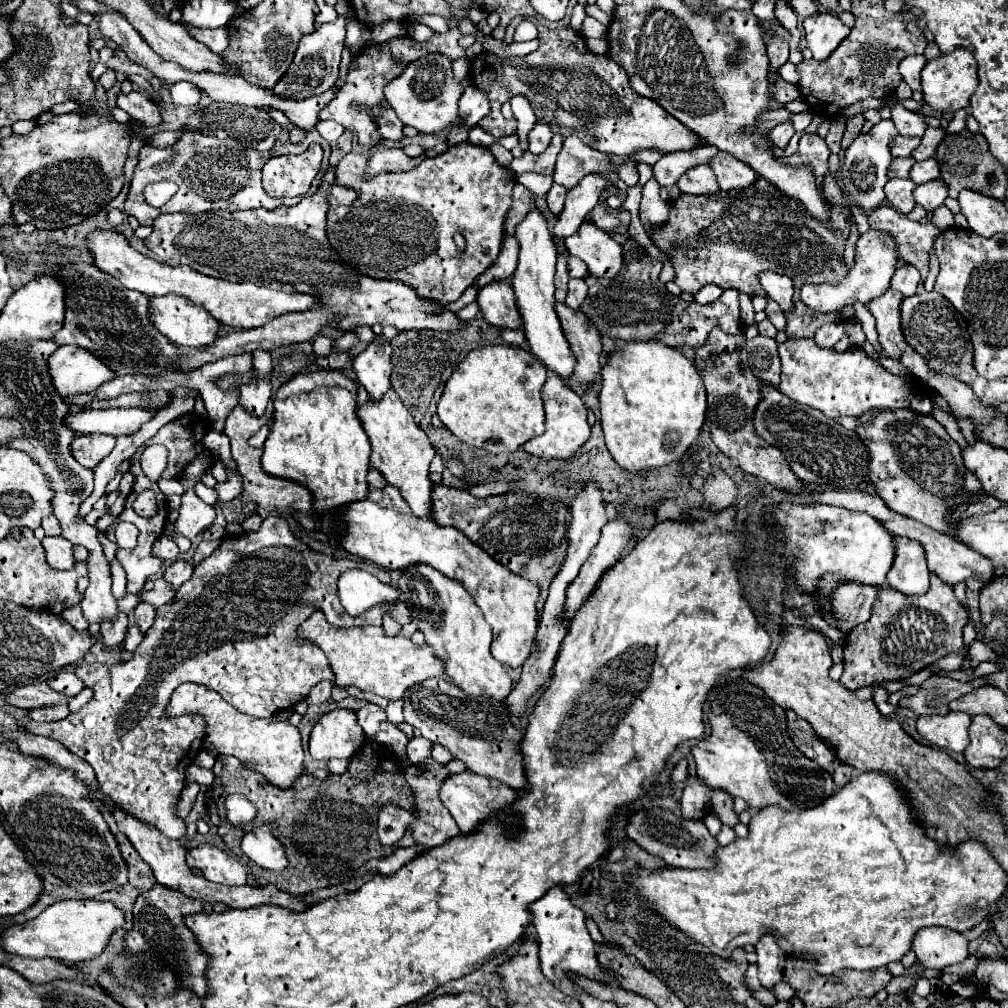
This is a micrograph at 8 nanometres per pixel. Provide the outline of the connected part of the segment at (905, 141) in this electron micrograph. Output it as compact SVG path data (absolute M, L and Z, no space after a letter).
M897 136L895 142L891 144L891 154L895 158L899 156L911 156L911 152L919 146L921 138L905 138L905 136Z

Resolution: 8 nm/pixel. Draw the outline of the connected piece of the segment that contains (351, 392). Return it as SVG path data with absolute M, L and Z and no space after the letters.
M317 370L309 372L305 376L293 376L295 380L283 384L277 390L275 396L275 422L271 426L271 434L265 440L263 446L263 458L261 468L277 478L293 480L299 484L305 484L305 488L313 494L313 512L317 516L325 512L339 510L337 506L345 506L357 500L365 500L367 490L367 472L369 472L369 438L363 432L363 426L359 424L359 418L355 418L355 406L357 406L357 384L351 380L349 388L341 386L325 386L325 378L347 378L339 370Z

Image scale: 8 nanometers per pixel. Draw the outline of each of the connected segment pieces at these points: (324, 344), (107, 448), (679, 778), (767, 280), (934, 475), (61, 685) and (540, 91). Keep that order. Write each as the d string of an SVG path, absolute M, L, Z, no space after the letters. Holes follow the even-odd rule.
M317 336L315 344L313 344L313 352L319 356L319 358L325 358L331 354L331 338L327 336Z
M75 436L75 440L71 442L71 454L75 456L75 460L93 470L115 446L115 436Z
M682 759L676 764L671 774L670 780L674 785L674 784L685 781L688 775L689 775L688 762L686 759Z
M761 272L759 282L767 296L775 300L785 312L793 308L793 282L789 276L777 272Z
M909 408L895 412L865 412L859 416L855 432L871 452L869 480L875 486L877 496L881 496L887 508L897 514L947 534L955 528L955 522L949 522L947 516L949 508L955 508L959 518L969 518L975 512L995 510L1005 504L987 494L977 504L969 502L971 492L983 492L981 484L975 474L963 466L957 442L931 416L917 414ZM865 416L871 418L865 422Z
M57 672L53 678L47 680L47 684L57 690L63 692L65 696L77 696L83 690L83 682L73 674L73 672Z
M537 20L533 22L539 28L539 48L535 52L511 58L483 52L471 60L469 78L477 88L487 90L487 98L491 100L491 112L479 120L479 128L495 138L517 134L517 120L505 120L501 104L513 96L525 96L537 116L537 124L549 124L551 120L561 128L571 128L587 146L605 154L629 156L645 148L669 154L695 148L699 138L651 98L633 92L623 68L605 54L597 56L589 52L579 32L571 26L549 30Z

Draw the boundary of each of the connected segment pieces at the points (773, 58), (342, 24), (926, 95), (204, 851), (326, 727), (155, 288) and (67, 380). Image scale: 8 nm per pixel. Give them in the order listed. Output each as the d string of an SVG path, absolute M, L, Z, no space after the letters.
M765 34L763 42L767 46L767 56L769 56L769 72L777 72L777 68L781 68L787 58L789 58L789 48L785 40L779 40L775 36Z
M349 8L349 12L345 16L339 16L335 22L321 24L313 34L301 38L291 68L273 88L273 92L277 96L291 98L291 100L305 100L305 98L323 94L325 90L329 90L335 84L335 78L339 72L341 50L343 50L343 40L345 40L345 28L349 24L349 14L355 14L355 12L351 12L351 8Z
M955 50L951 54L943 54L935 60L929 60L921 72L921 88L923 102L929 104L935 112L957 112L969 106L969 98L977 90L977 62L969 50Z
M203 844L187 852L187 866L199 868L209 882L225 886L241 886L247 880L247 872L237 858L231 858L223 850Z
M333 710L323 714L309 736L309 752L313 760L351 758L363 744L363 730L353 710Z
M95 230L89 234L87 244L91 248L91 254L95 258L95 266L113 278L117 278L123 286L129 290L137 290L145 294L147 298L151 296L167 296L167 294L179 294L189 298L195 304L201 304L211 312L221 324L233 326L237 330L243 328L259 328L273 320L275 316L287 314L287 312L303 312L307 308L315 308L319 302L315 296L309 294L287 294L271 288L263 288L251 282L241 282L233 284L221 278L211 278L203 276L187 266L167 266L163 262L151 260L137 250L133 250L127 242L127 238L119 232L113 230Z
M61 346L49 358L49 372L57 392L67 398L73 394L95 392L99 384L115 378L99 358L79 346Z

